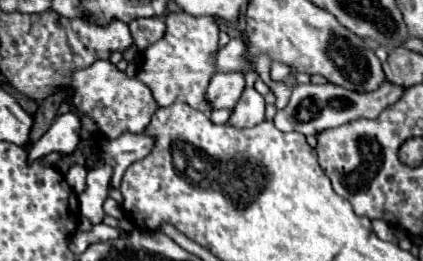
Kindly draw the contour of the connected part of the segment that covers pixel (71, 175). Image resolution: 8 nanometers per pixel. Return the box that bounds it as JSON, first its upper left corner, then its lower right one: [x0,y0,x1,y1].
[65,164,86,194]

